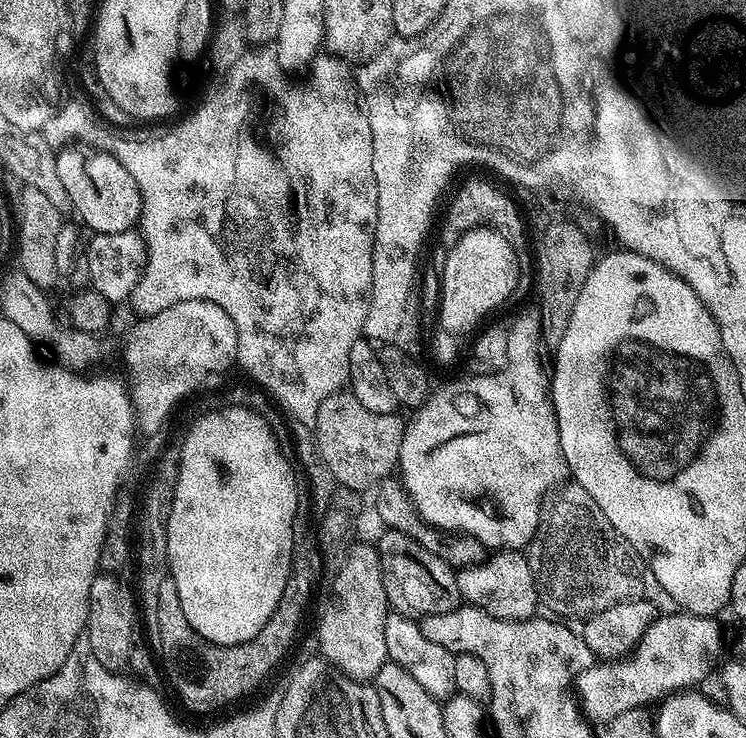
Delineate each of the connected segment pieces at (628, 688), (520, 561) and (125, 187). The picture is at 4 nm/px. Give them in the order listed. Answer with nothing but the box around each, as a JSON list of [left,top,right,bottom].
[[574,610,720,722],[456,550,538,620],[56,146,143,232]]

